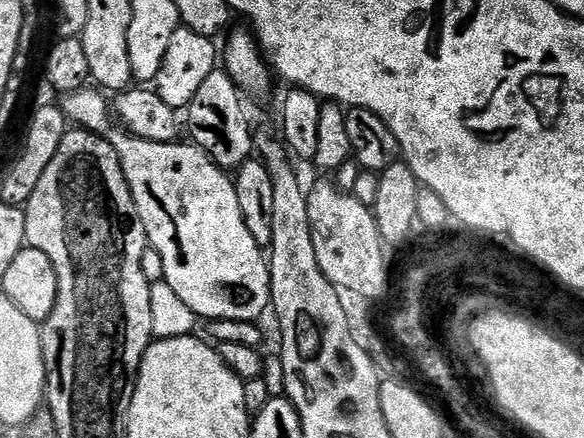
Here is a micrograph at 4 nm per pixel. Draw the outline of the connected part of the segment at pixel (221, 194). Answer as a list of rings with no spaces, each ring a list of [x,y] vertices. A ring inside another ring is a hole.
[[[85,86],[67,95],[61,101],[60,107],[65,112],[67,121],[71,125],[84,128],[88,132],[94,132],[97,136],[106,137],[106,141],[116,150],[116,154],[120,158],[120,166],[124,170],[124,178],[128,182],[128,186],[132,190],[132,198],[136,202],[136,210],[140,214],[140,222],[144,222],[144,230],[149,247],[156,250],[156,254],[160,254],[160,262],[164,262],[164,274],[162,278],[168,282],[168,286],[172,286],[172,290],[176,290],[176,294],[180,294],[180,298],[187,306],[193,310],[195,317],[202,318],[206,316],[207,321],[212,320],[252,320],[257,321],[258,316],[262,316],[271,307],[270,299],[270,266],[268,263],[267,253],[256,242],[256,238],[252,238],[248,226],[244,226],[244,214],[240,214],[240,198],[236,198],[236,190],[234,189],[234,181],[223,169],[214,164],[208,153],[198,147],[193,142],[175,142],[165,144],[164,142],[152,142],[145,140],[139,136],[135,136],[126,131],[125,128],[116,123],[115,113],[112,111],[111,101],[103,95],[101,91],[95,90],[93,87]]]

